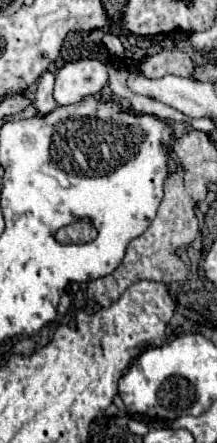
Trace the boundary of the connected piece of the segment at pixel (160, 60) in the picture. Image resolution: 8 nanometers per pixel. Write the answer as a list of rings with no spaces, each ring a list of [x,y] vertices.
[[[161,51],[153,57],[147,57],[141,65],[139,65],[141,73],[149,79],[159,79],[163,75],[185,75],[185,77],[193,77],[191,69],[193,69],[193,61],[187,53],[181,51]]]

